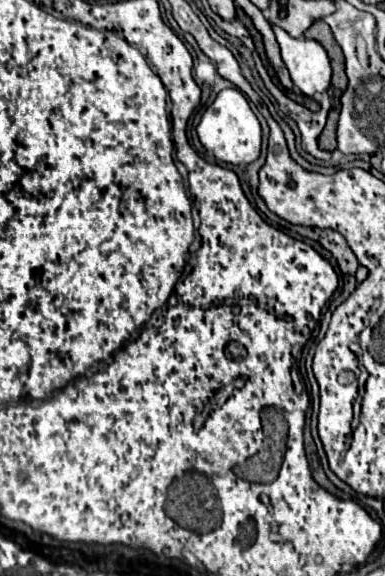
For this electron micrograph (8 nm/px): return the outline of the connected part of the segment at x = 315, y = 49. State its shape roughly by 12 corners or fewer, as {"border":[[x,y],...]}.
{"border":[[273,32],[281,58],[307,96],[331,84],[325,48],[311,38]]}

